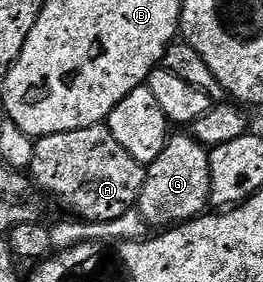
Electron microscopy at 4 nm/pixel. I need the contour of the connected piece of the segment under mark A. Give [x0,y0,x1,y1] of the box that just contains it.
[28,124,146,222]

